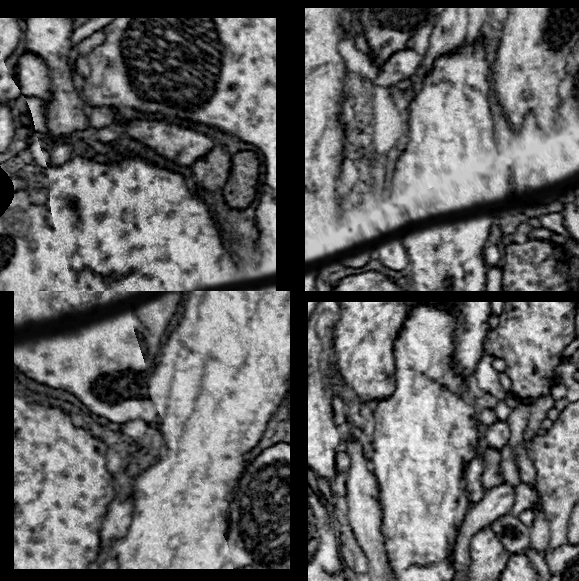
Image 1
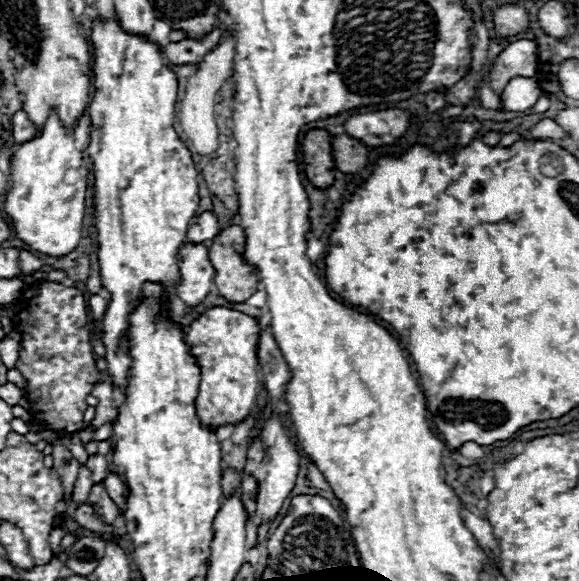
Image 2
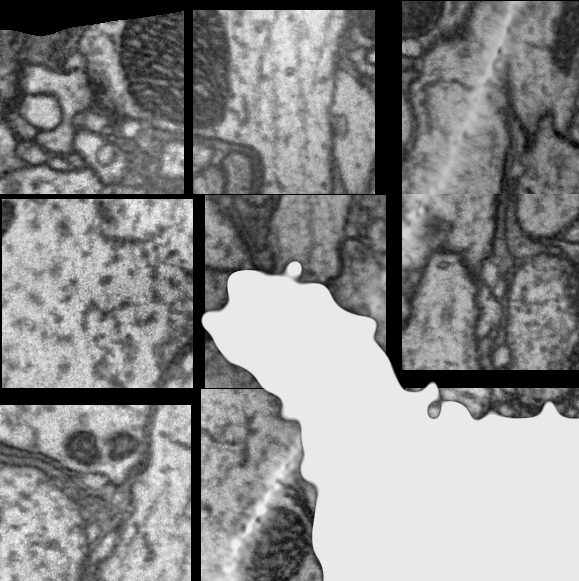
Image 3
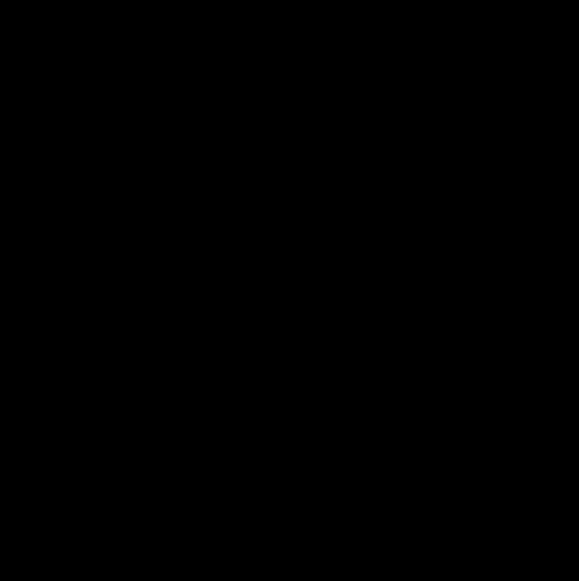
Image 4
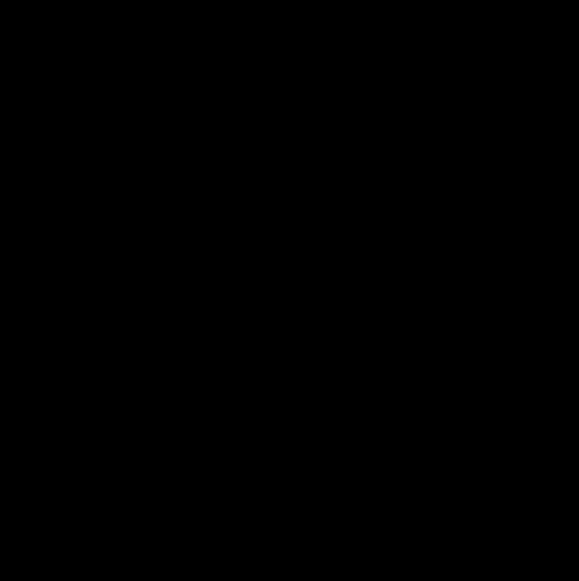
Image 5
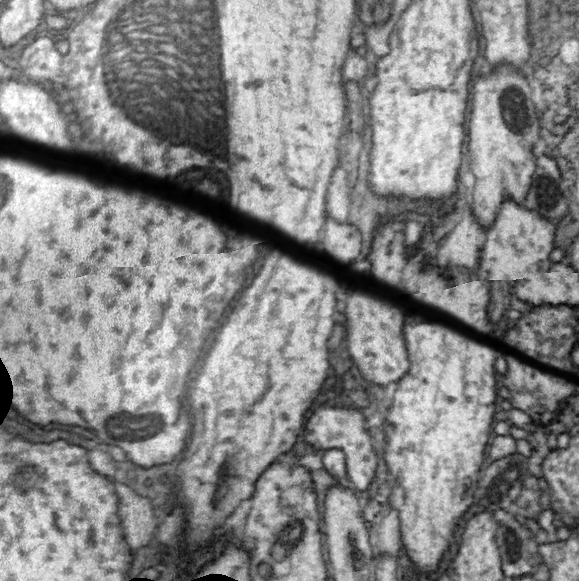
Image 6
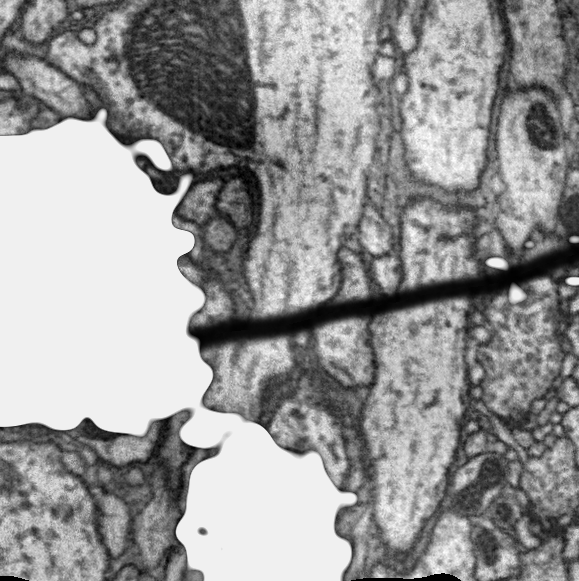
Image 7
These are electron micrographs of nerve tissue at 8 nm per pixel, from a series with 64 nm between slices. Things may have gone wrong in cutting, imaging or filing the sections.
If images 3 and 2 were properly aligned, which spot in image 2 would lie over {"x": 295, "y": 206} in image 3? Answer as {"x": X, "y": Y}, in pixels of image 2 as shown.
{"x": 289, "y": 195}

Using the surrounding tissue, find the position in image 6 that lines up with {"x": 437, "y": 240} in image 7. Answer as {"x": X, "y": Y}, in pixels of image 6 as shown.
{"x": 403, "y": 238}

